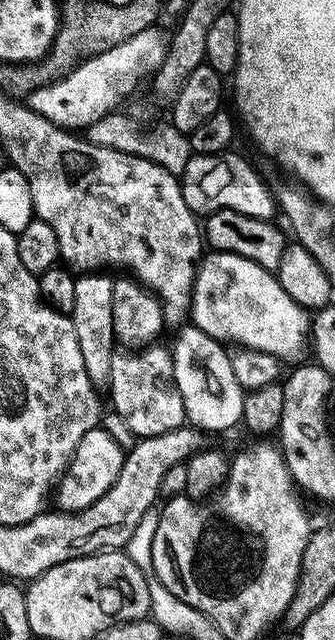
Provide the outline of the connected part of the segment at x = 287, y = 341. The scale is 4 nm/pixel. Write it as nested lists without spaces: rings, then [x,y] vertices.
[[[209,250],[201,258],[196,269],[196,283],[192,287],[191,322],[211,339],[218,339],[228,345],[241,345],[252,349],[262,349],[274,358],[287,361],[296,358],[310,339],[310,315],[286,294],[286,289],[276,280],[275,274],[260,265],[254,265],[238,253]]]

